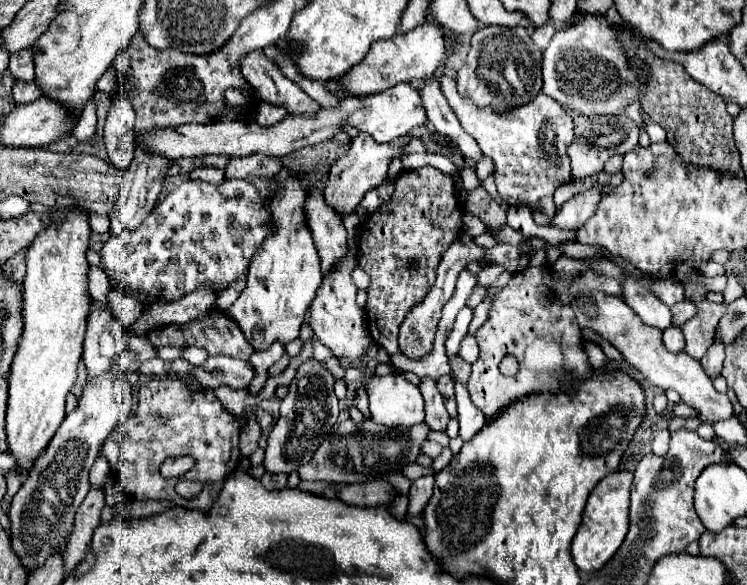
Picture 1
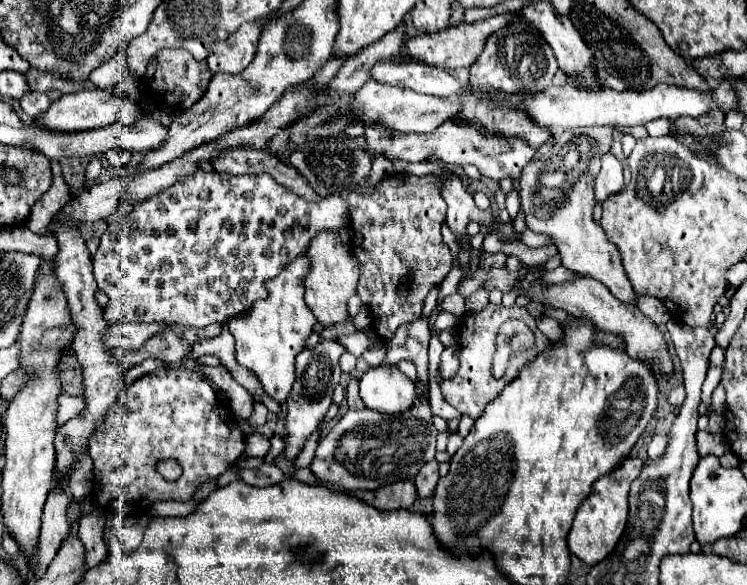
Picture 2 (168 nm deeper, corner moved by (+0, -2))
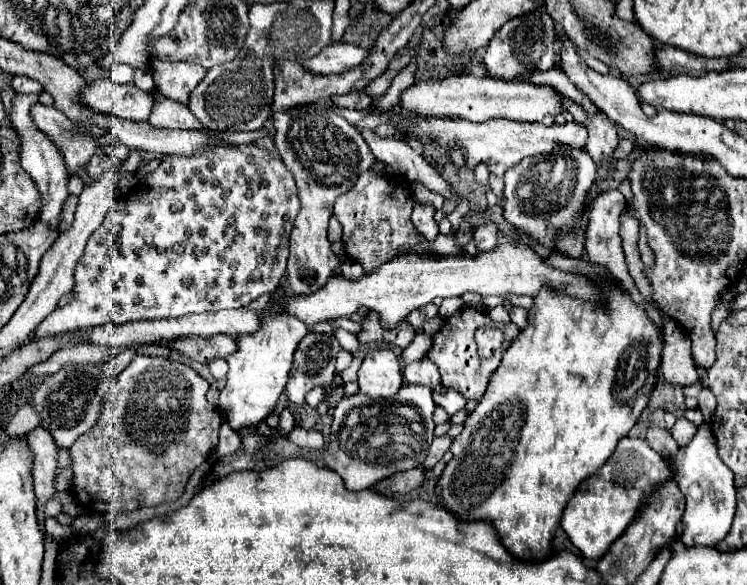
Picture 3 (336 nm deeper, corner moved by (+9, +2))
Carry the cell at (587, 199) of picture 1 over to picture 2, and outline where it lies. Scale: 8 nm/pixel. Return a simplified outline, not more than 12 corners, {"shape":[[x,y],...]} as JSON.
{"shape":[[604,154],[596,182],[596,204],[624,188],[622,164]]}

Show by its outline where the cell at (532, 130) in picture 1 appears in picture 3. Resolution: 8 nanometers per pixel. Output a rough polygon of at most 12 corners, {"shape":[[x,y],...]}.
{"shape":[[337,42],[301,66],[313,74],[339,74],[359,66],[367,48]]}

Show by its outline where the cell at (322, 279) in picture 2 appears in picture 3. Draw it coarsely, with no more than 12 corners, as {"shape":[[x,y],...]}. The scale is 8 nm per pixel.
{"shape":[[325,108],[275,112],[301,200],[287,282],[311,294],[341,268],[333,204],[375,156]]}

